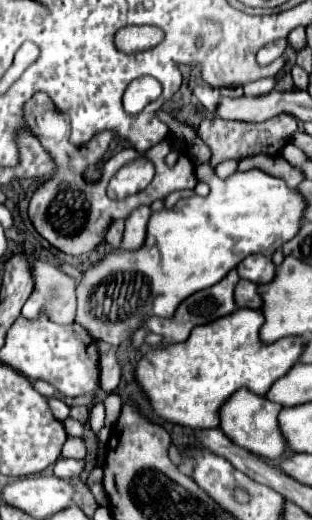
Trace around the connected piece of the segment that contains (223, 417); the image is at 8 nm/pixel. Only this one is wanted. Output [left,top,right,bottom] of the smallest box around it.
[218,389,286,459]

